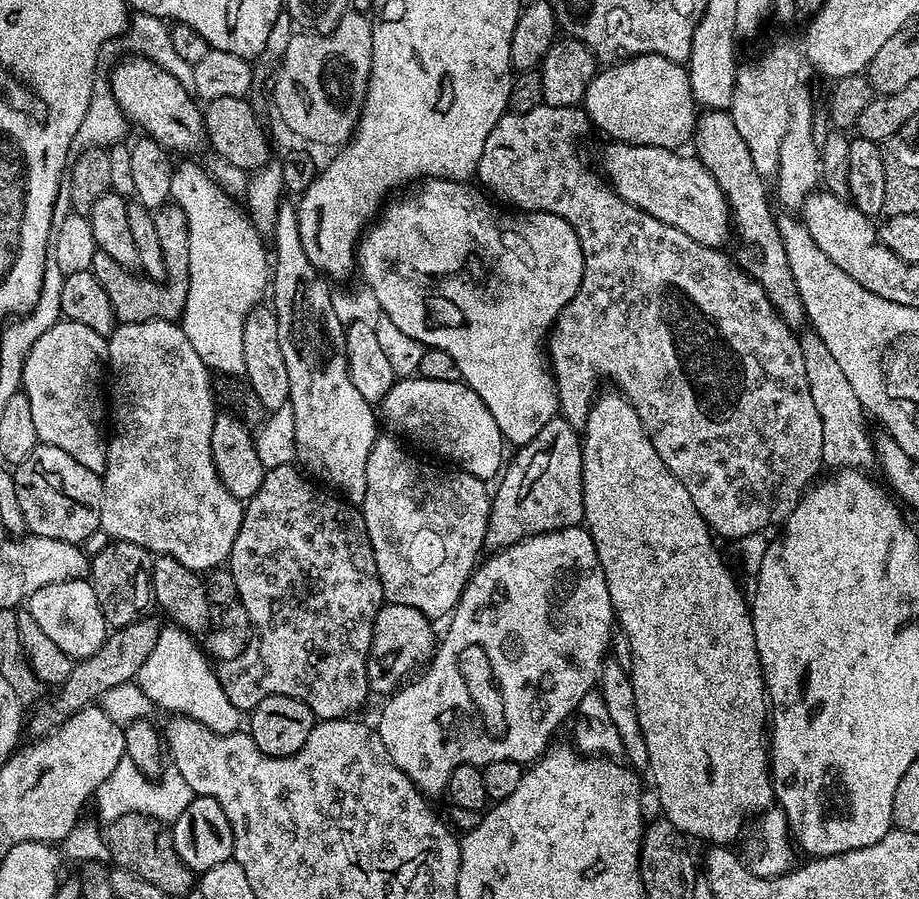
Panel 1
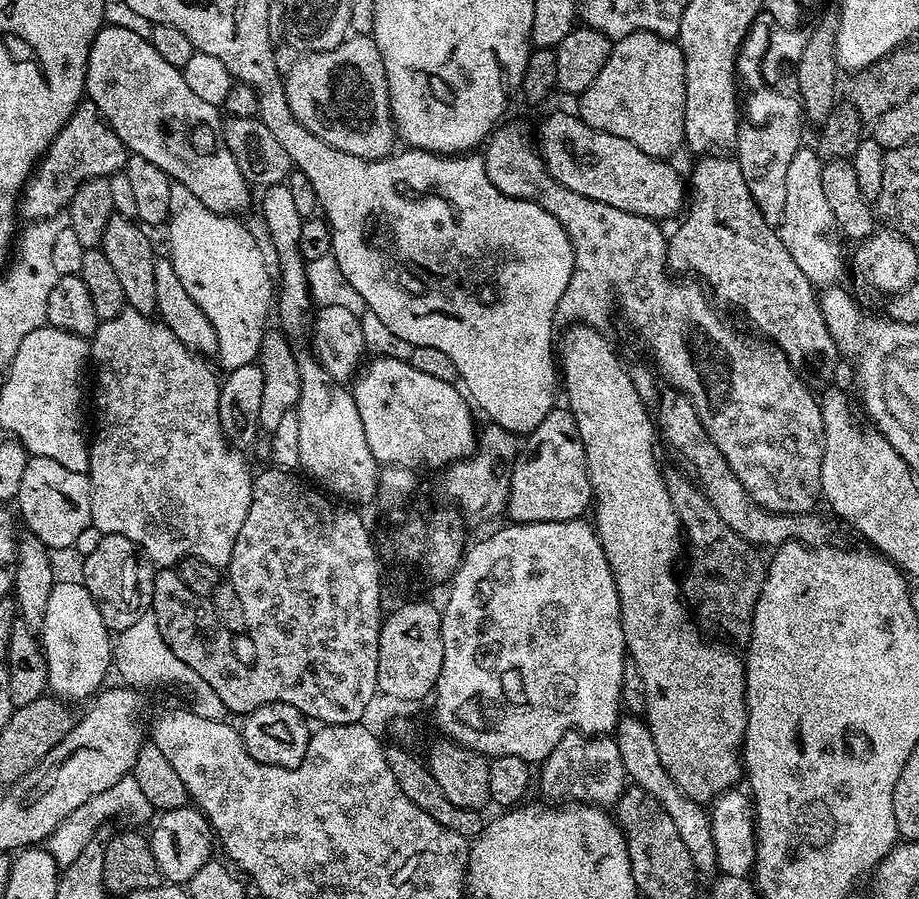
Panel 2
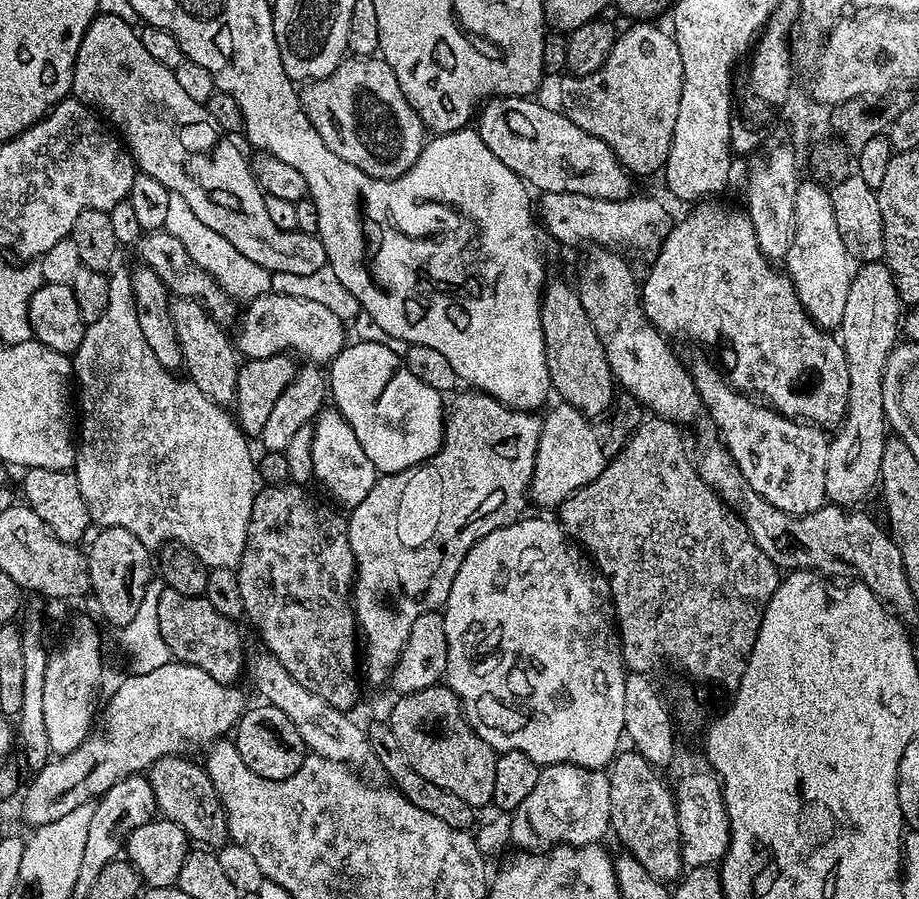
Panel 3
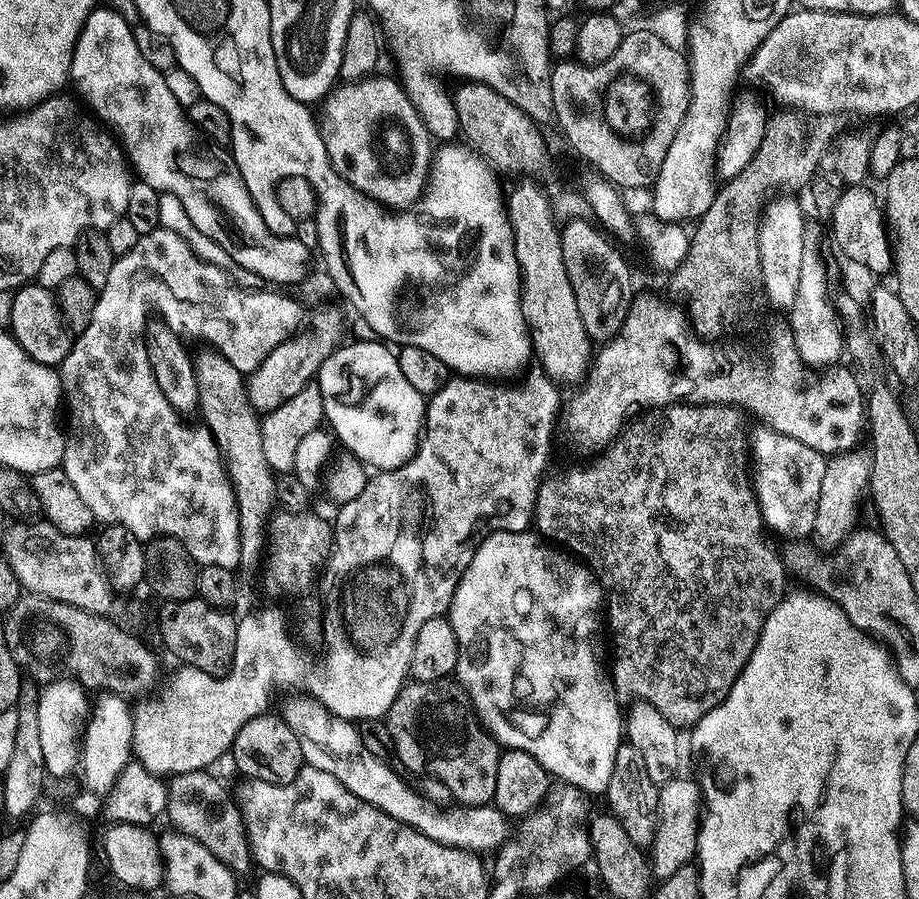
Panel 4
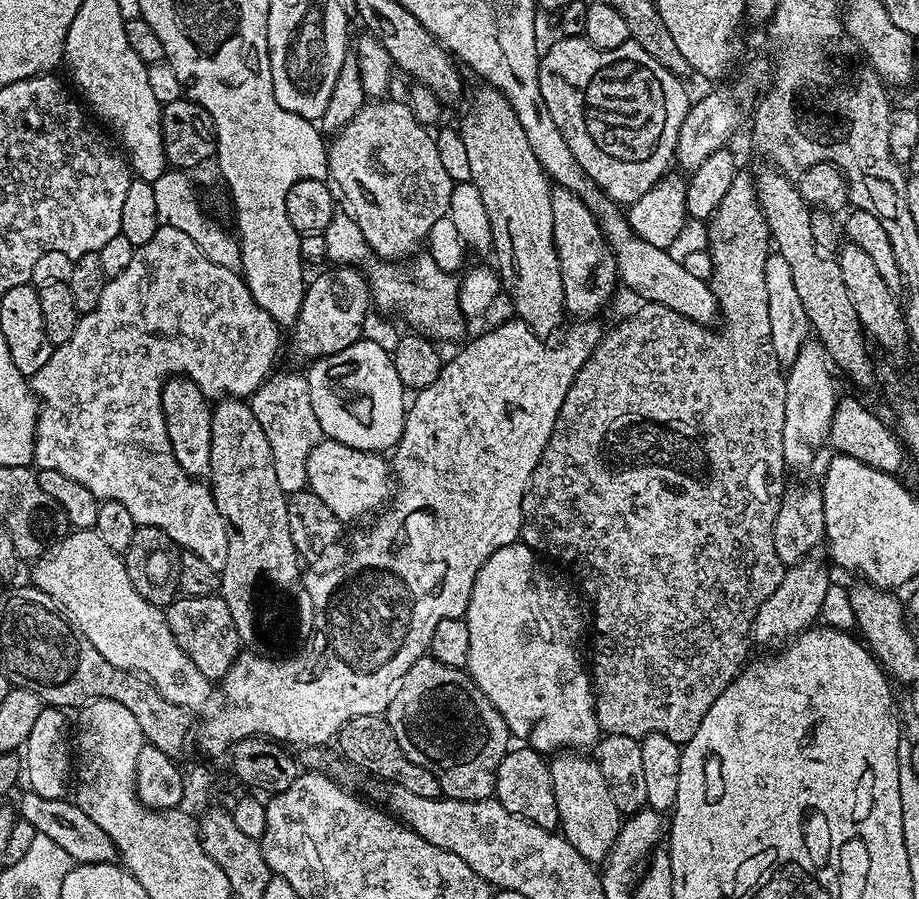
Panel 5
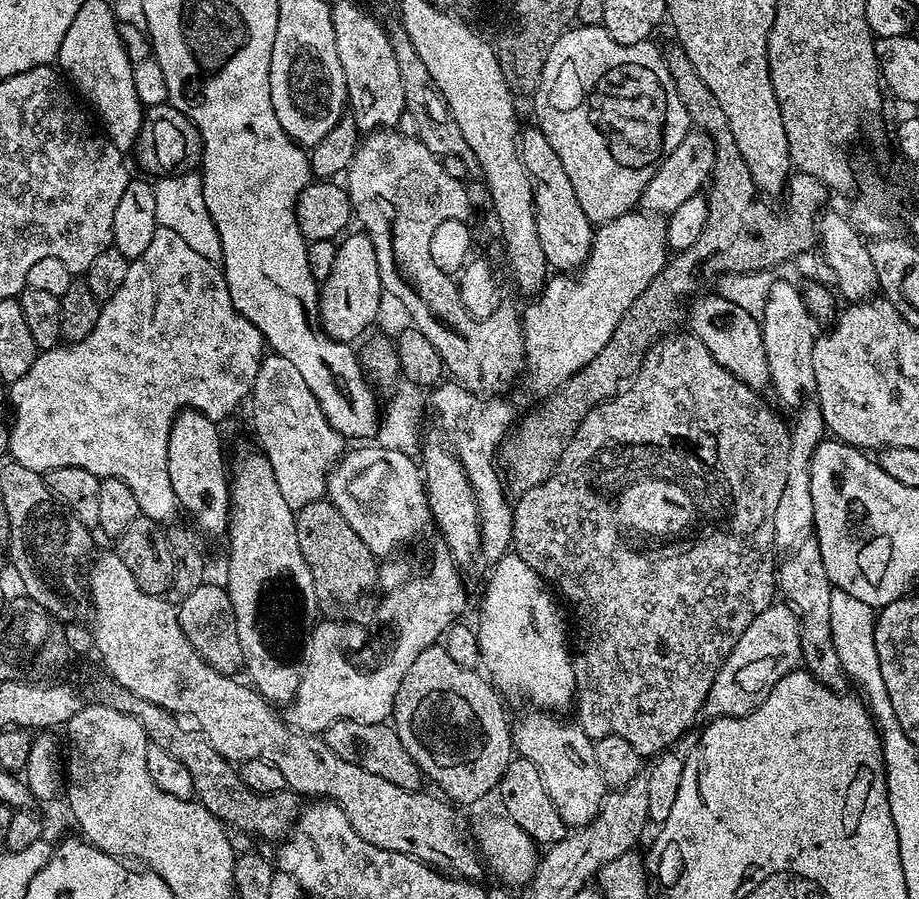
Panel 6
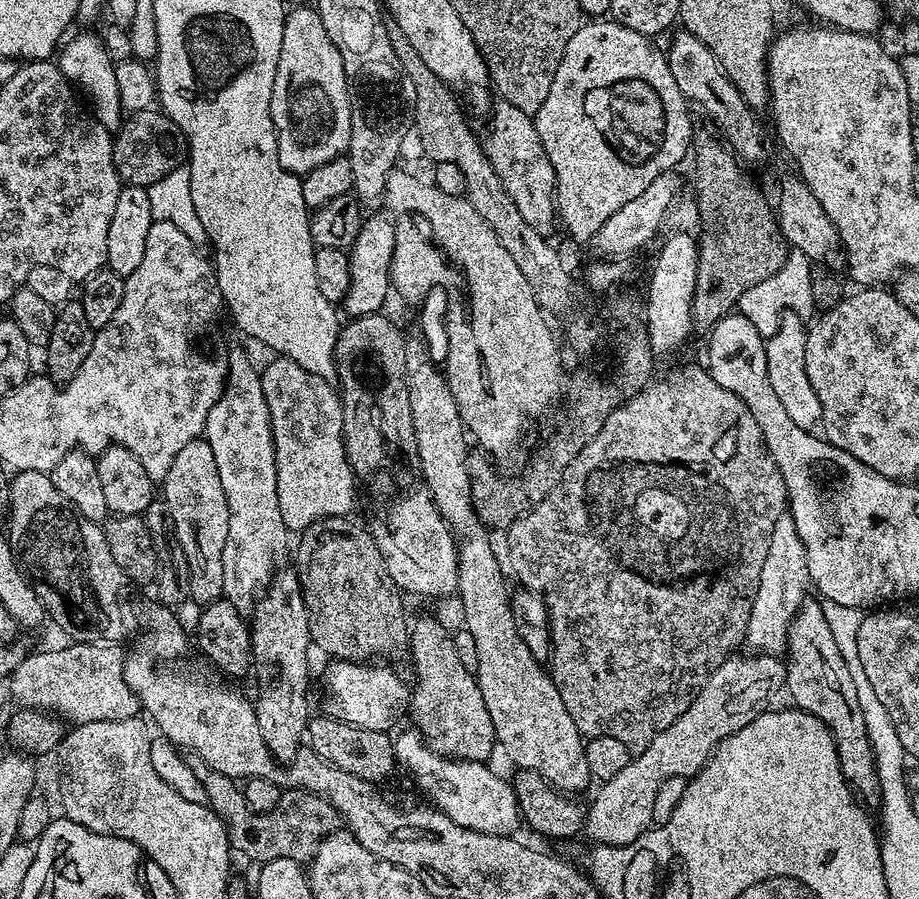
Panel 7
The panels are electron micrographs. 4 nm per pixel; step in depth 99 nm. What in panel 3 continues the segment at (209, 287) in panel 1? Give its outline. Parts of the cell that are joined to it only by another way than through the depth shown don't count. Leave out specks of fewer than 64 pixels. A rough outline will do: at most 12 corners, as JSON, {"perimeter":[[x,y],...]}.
{"perimeter":[[170,192],[163,231],[236,302],[268,295],[272,273],[238,254]]}

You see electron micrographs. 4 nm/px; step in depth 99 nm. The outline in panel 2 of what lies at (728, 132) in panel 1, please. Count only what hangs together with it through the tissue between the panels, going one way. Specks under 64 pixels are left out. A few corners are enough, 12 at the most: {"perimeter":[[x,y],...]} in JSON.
{"perimeter":[[704,154],[668,236],[793,368],[834,367],[817,289],[739,164]]}

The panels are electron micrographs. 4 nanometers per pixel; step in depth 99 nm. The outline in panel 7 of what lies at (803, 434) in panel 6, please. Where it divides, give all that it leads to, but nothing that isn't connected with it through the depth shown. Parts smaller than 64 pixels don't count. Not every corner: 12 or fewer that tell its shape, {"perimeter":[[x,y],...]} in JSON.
{"perimeter":[[791,514],[774,522],[746,644],[788,647],[810,592],[806,546]]}

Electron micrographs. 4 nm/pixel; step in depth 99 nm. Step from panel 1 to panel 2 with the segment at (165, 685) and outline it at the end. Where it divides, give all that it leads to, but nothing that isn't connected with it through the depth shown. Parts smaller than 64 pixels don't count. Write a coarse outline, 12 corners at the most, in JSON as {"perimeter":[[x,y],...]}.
{"perimeter":[[150,610],[114,640],[128,686],[184,684],[202,718],[223,720],[217,694],[175,657]]}

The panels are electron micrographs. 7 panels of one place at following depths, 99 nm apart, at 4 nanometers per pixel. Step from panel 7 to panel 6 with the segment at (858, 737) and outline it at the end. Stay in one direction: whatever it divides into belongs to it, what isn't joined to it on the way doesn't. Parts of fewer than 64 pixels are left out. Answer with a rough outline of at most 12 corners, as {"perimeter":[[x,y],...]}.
{"perimeter":[[815,539],[778,568],[778,588],[800,617],[800,658],[821,684],[846,673],[830,634],[826,566]]}

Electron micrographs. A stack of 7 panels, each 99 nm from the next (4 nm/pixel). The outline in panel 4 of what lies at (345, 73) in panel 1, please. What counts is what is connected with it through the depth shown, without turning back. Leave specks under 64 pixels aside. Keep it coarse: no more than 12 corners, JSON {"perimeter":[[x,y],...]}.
{"perimeter":[[341,83],[319,117],[334,170],[415,201],[434,140],[403,83]]}

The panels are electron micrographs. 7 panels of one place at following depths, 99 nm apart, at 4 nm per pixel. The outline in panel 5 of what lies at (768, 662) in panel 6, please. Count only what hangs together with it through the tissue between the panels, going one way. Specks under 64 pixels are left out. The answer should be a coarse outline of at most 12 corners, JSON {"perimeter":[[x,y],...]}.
{"perimeter":[[816,554],[785,571],[752,624],[783,645],[820,620],[829,565]]}

